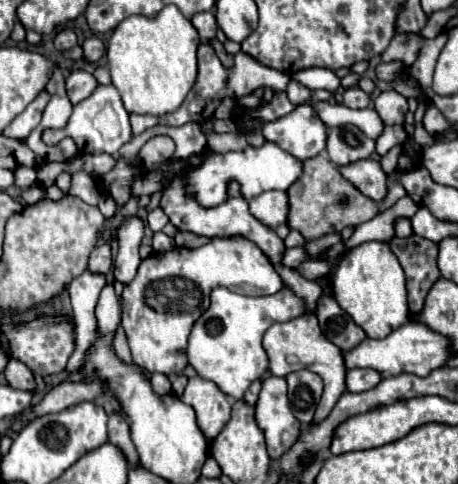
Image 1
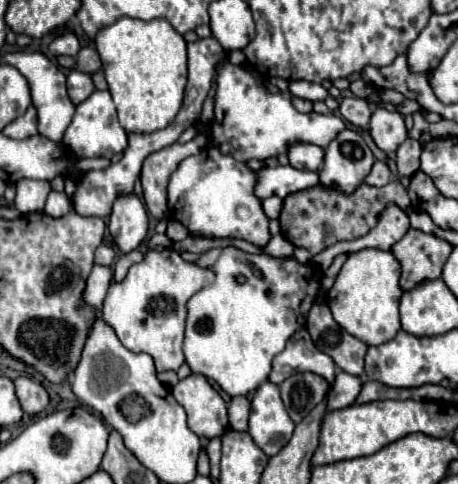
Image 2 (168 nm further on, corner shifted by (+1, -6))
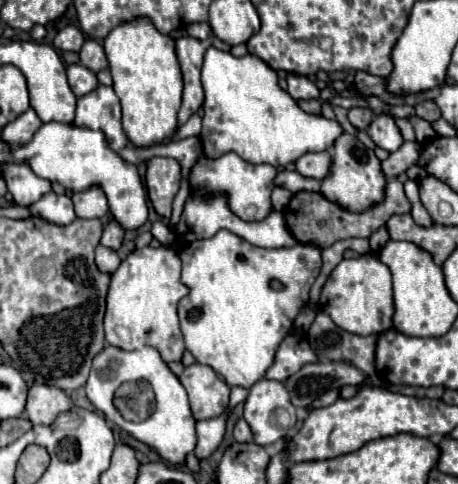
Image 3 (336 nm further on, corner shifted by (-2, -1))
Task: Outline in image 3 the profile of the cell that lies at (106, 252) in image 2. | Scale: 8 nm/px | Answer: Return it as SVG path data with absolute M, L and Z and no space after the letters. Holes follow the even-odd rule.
M110 221L110 223L104 227L104 233L102 233L100 243L102 243L104 247L118 249L118 247L122 245L122 239L124 239L124 229L120 227L118 221Z

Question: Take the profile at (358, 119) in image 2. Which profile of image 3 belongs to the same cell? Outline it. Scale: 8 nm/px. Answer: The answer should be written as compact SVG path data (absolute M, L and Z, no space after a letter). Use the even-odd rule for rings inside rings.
M356 107L356 109L350 109L350 111L348 111L348 119L350 119L350 123L352 123L356 129L366 129L366 127L370 125L372 117L374 117L374 113L372 113L370 109L360 109L360 107Z

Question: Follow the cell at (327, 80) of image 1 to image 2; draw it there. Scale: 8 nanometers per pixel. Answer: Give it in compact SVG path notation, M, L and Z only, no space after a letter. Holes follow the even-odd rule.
M297 80L297 82L291 82L289 84L289 90L293 96L299 96L299 98L305 98L305 100L325 100L329 96L329 92L321 86L321 84L315 84L315 82L307 82L307 80Z

